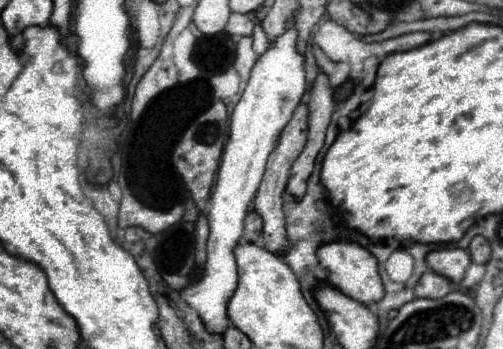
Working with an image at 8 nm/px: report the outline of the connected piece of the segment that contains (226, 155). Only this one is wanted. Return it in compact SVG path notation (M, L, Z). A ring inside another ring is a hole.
M289 20L287 32L275 40L273 48L269 48L251 70L247 88L231 116L229 140L223 150L215 192L207 210L211 234L207 242L205 272L197 284L187 286L179 292L181 298L193 310L197 310L209 332L225 332L225 328L229 326L227 300L233 296L237 288L237 266L233 258L233 248L243 236L243 220L259 188L261 176L265 172L265 162L271 150L277 146L277 138L283 126L289 122L295 106L301 102L301 96L307 88L305 58L295 50L295 38L297 30L293 28L293 20Z

